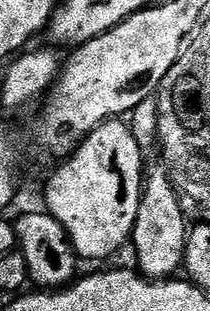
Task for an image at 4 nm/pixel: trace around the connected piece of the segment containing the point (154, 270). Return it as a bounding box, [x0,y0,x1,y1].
[132,167,188,279]

